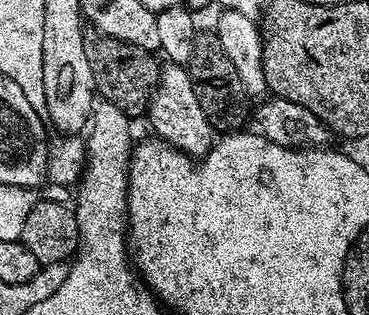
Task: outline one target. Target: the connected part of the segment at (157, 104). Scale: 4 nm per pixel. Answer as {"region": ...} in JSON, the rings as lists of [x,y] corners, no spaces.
{"region":[[[165,64],[160,71],[160,78],[152,99],[148,102],[146,117],[152,120],[152,129],[157,138],[182,150],[193,159],[205,157],[214,144],[214,130],[202,111],[196,94],[196,81],[189,70],[182,65]]]}

